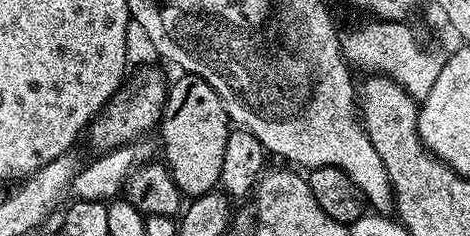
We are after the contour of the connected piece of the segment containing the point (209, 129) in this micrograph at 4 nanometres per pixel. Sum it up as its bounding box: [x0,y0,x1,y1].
[159,74,231,199]

